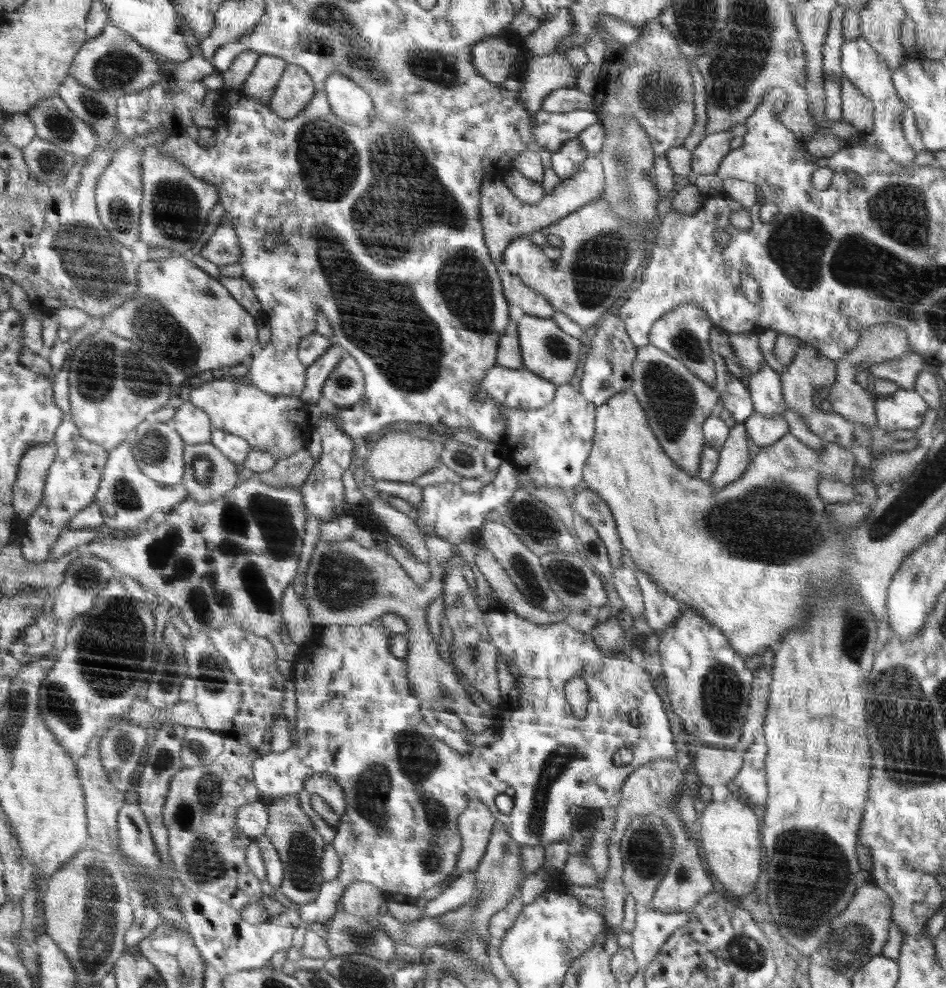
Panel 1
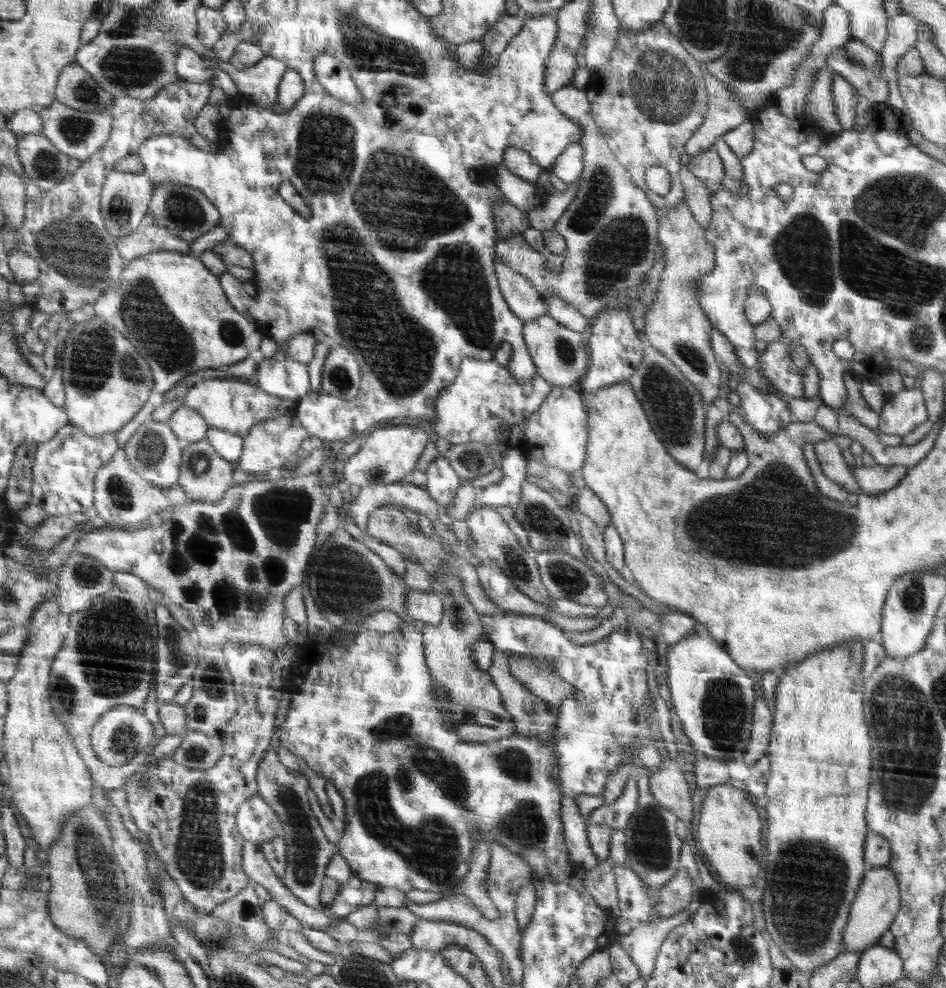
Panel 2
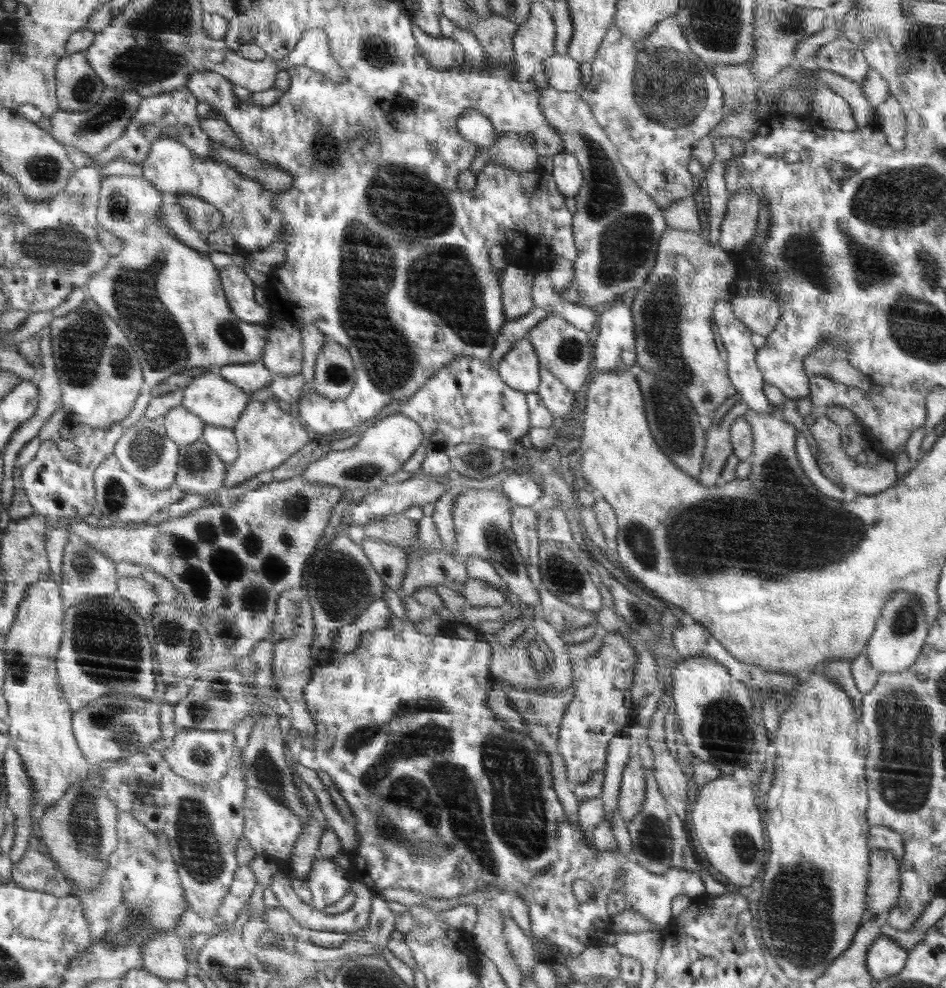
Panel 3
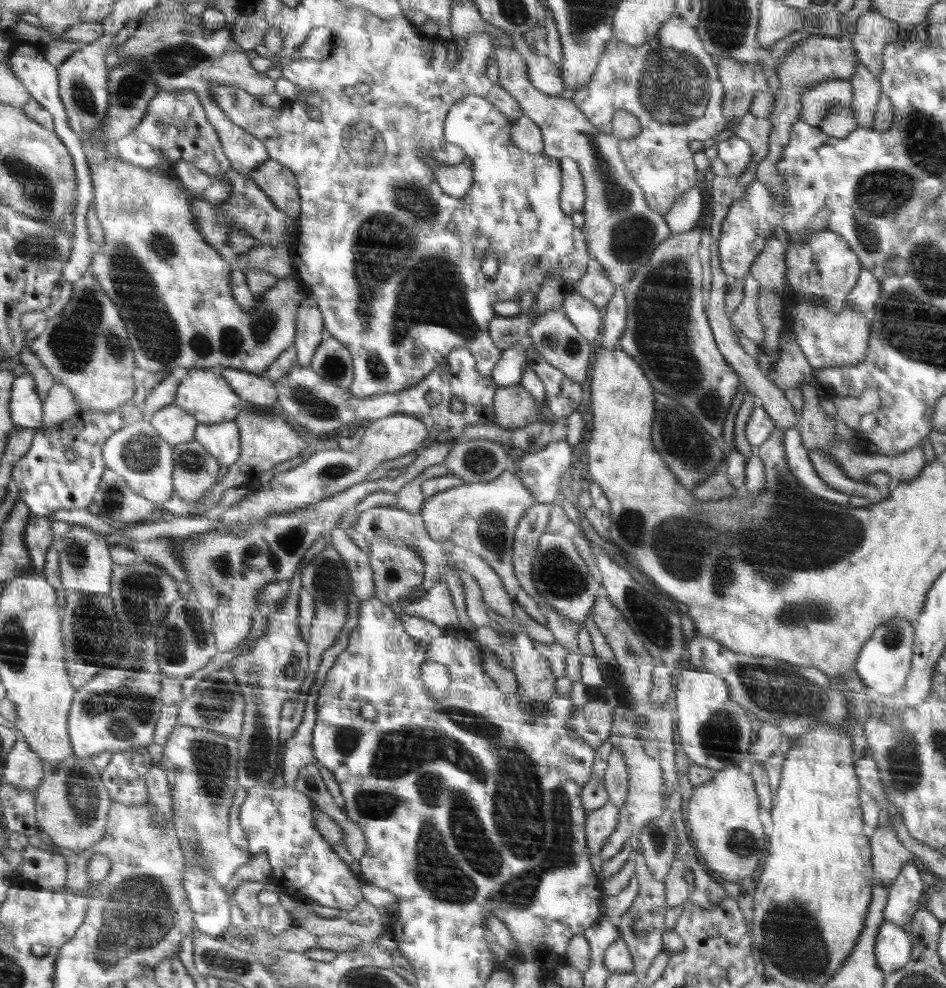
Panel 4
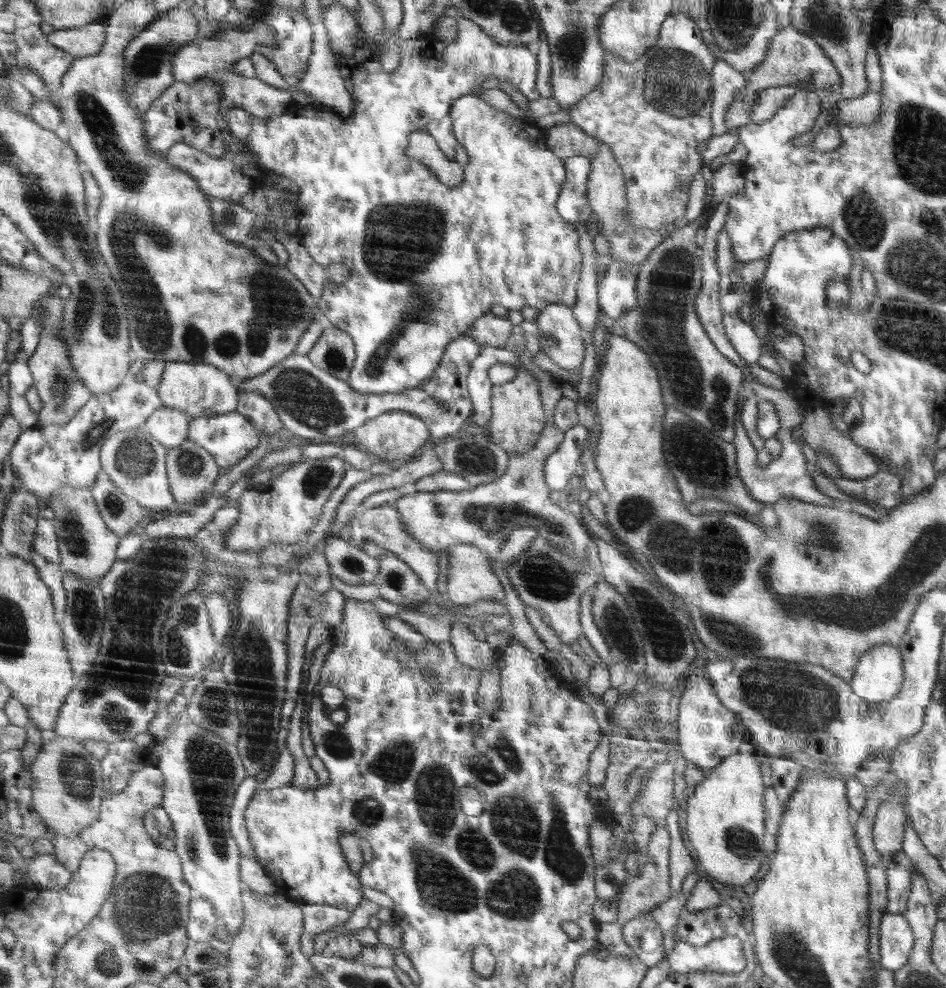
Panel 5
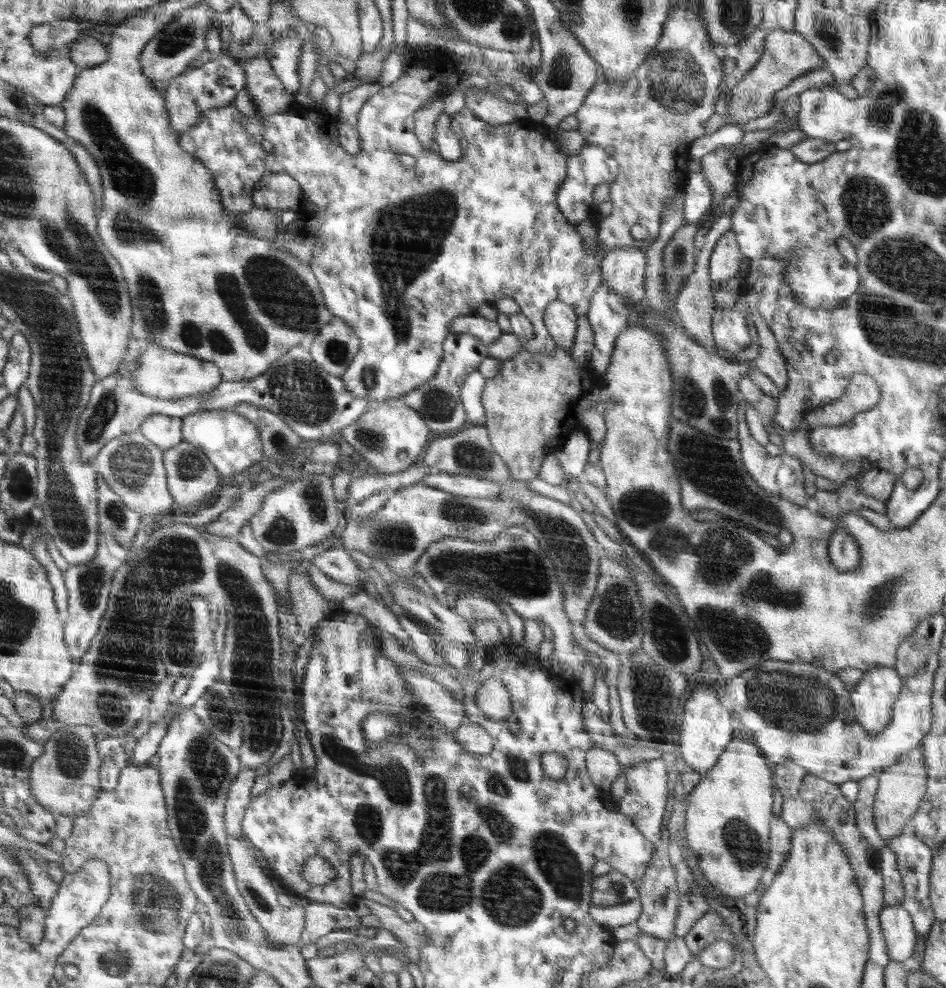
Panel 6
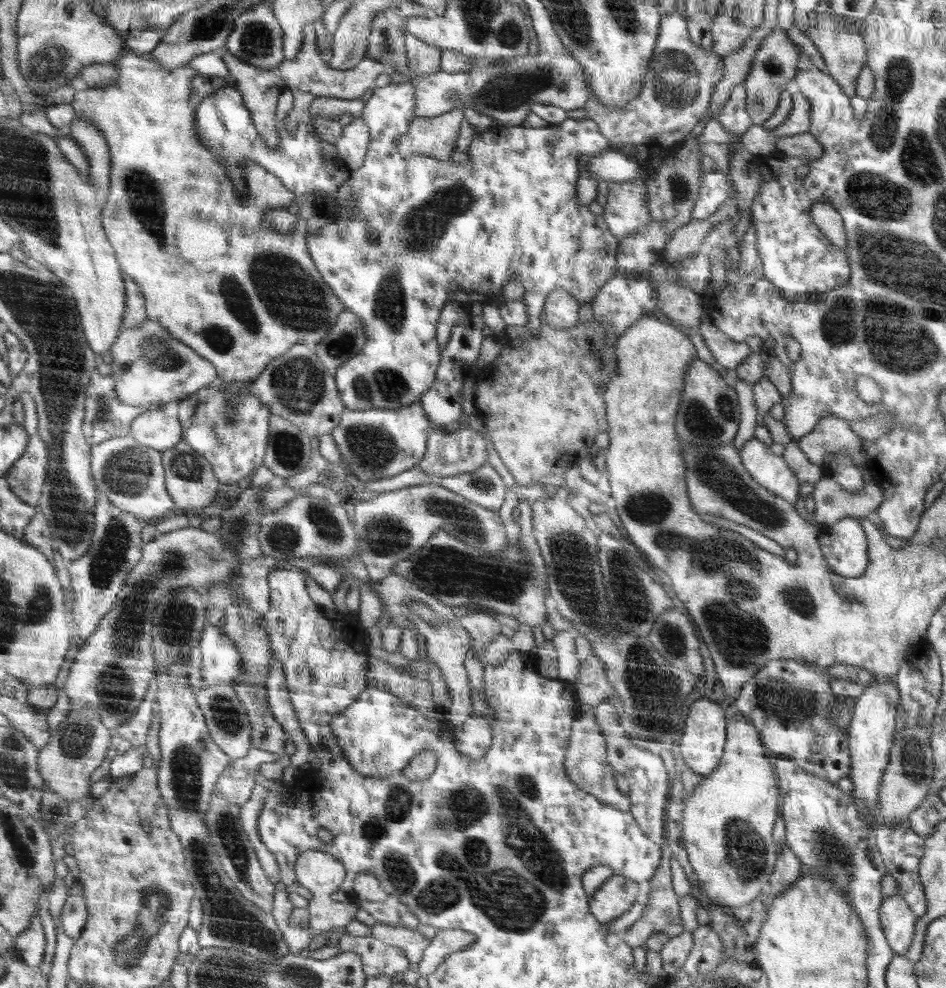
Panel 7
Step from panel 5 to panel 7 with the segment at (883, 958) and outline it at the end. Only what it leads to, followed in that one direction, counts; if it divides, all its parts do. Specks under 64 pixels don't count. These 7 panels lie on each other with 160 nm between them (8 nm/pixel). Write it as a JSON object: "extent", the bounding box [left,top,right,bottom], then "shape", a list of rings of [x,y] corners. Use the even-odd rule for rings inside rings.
{"extent":[879,895,918,956],"shape":[[[899,895],[886,897],[879,908],[880,922],[890,948],[904,956],[911,947],[918,917]]]}

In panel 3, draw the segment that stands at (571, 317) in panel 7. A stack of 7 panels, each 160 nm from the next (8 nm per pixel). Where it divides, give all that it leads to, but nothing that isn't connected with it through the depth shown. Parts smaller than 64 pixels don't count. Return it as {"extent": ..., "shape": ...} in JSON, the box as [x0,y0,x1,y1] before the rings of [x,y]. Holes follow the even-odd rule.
{"extent":[527,315,592,392],"shape":[[[549,315],[527,333],[527,338],[539,358],[539,365],[547,368],[568,390],[574,392],[584,386],[586,374],[590,372],[592,346],[588,342],[589,335],[572,326],[564,318]]]}

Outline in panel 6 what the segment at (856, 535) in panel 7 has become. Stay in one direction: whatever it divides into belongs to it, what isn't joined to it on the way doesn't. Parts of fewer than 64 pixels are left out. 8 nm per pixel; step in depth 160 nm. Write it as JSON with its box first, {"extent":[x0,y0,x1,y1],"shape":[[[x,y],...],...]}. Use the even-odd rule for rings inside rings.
{"extent":[828,527,861,572],"shape":[[[838,527],[834,532],[831,532],[828,555],[831,563],[842,572],[852,570],[861,563],[858,543],[849,534],[846,527]]]}

